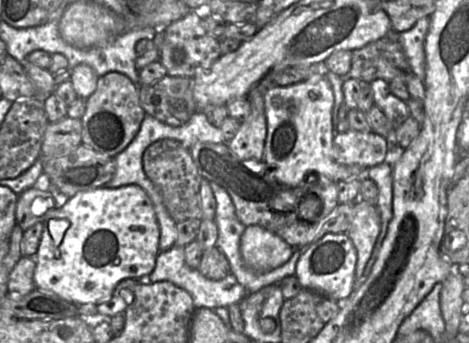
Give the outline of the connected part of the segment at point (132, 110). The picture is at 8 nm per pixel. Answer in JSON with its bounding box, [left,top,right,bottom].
[81,72,144,157]

